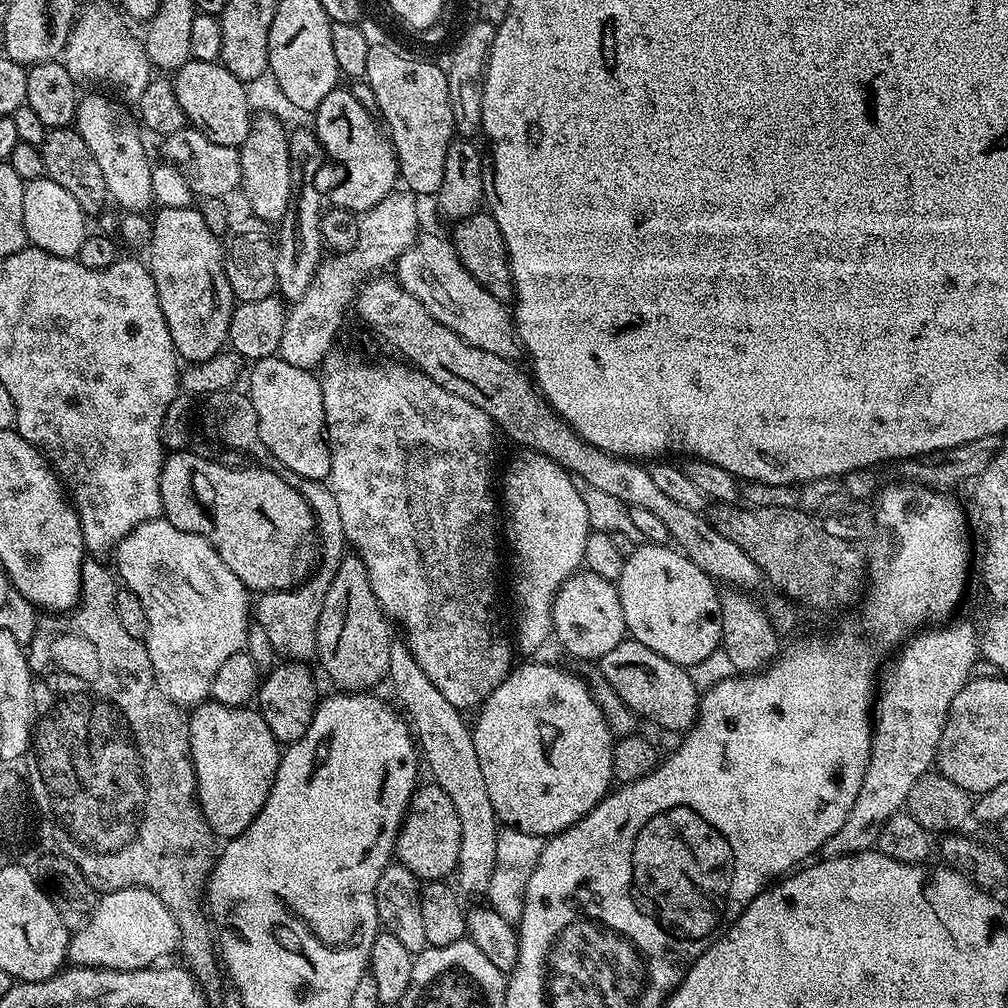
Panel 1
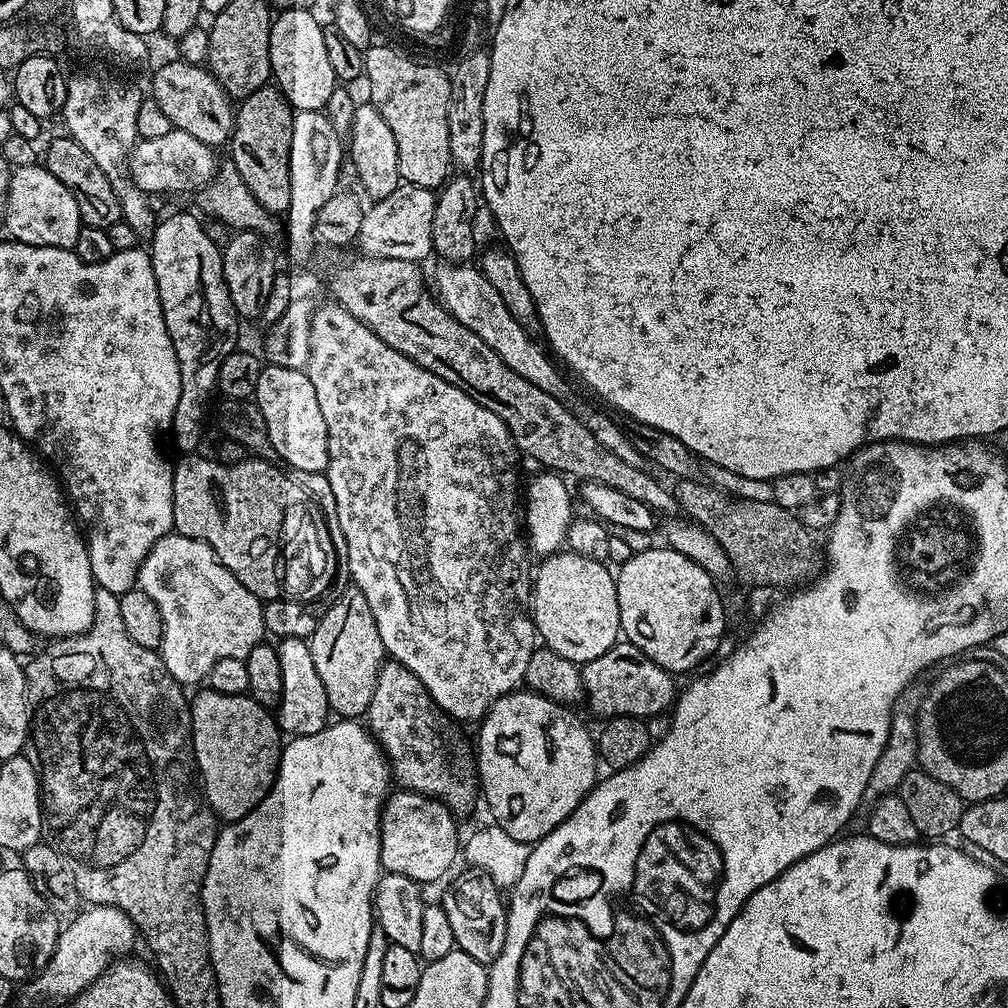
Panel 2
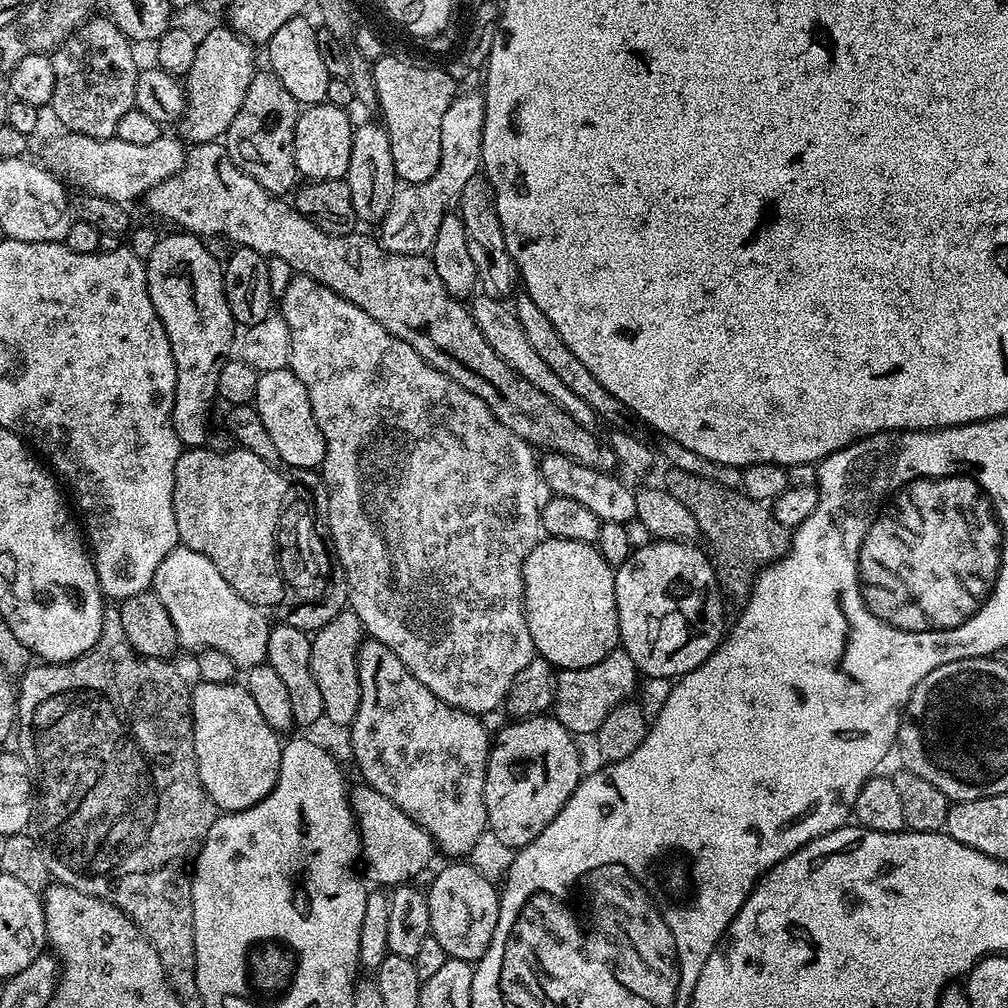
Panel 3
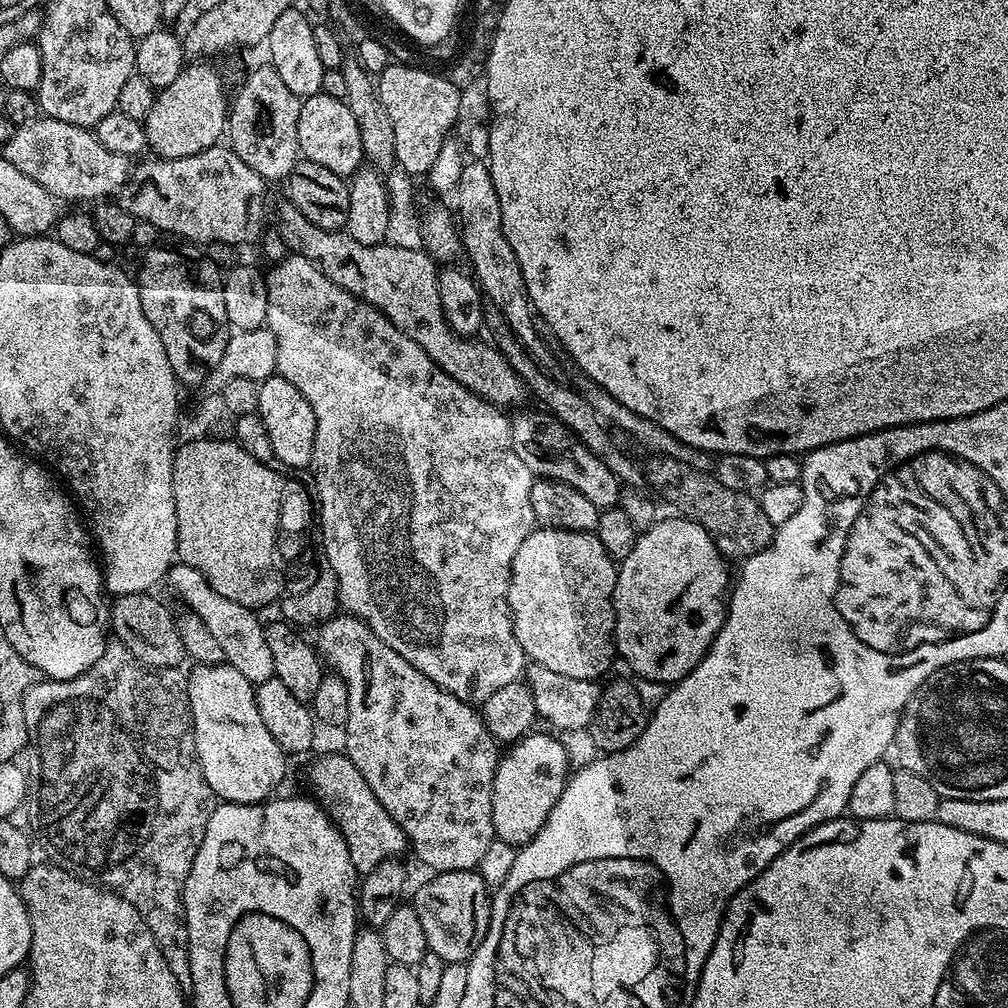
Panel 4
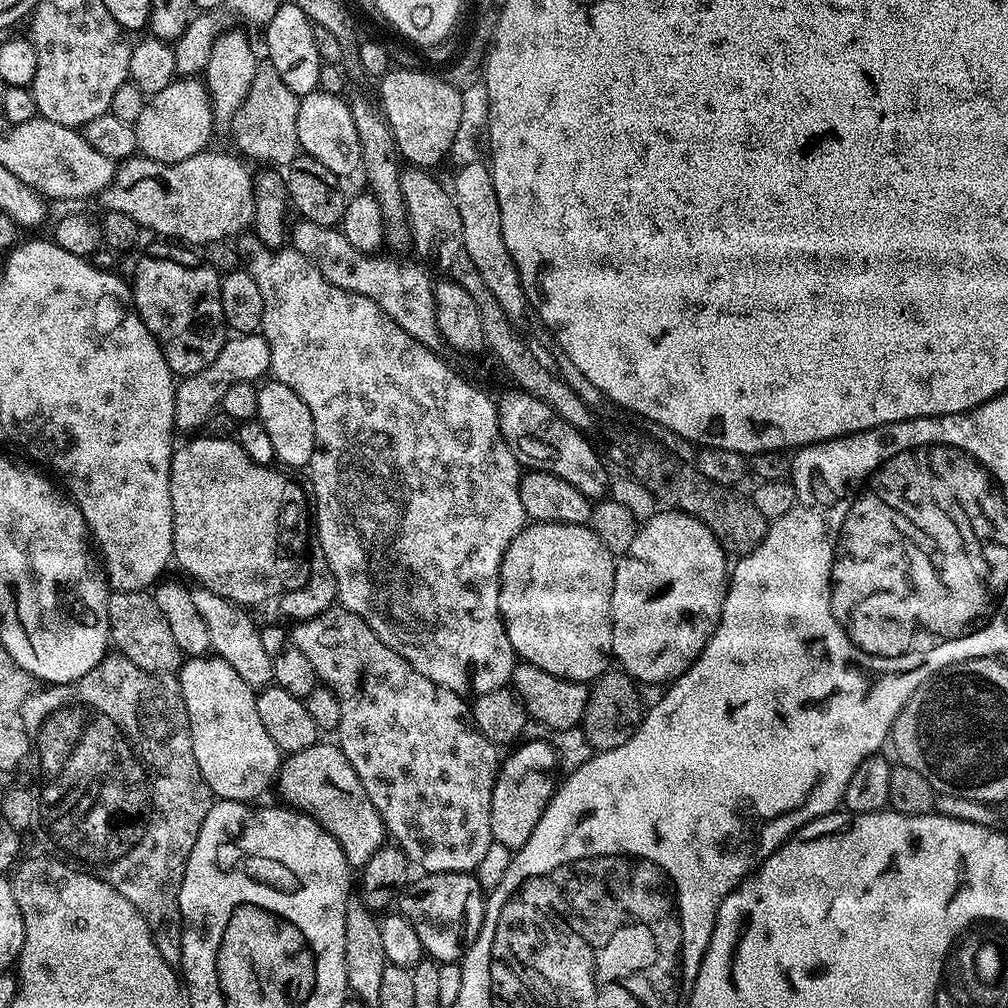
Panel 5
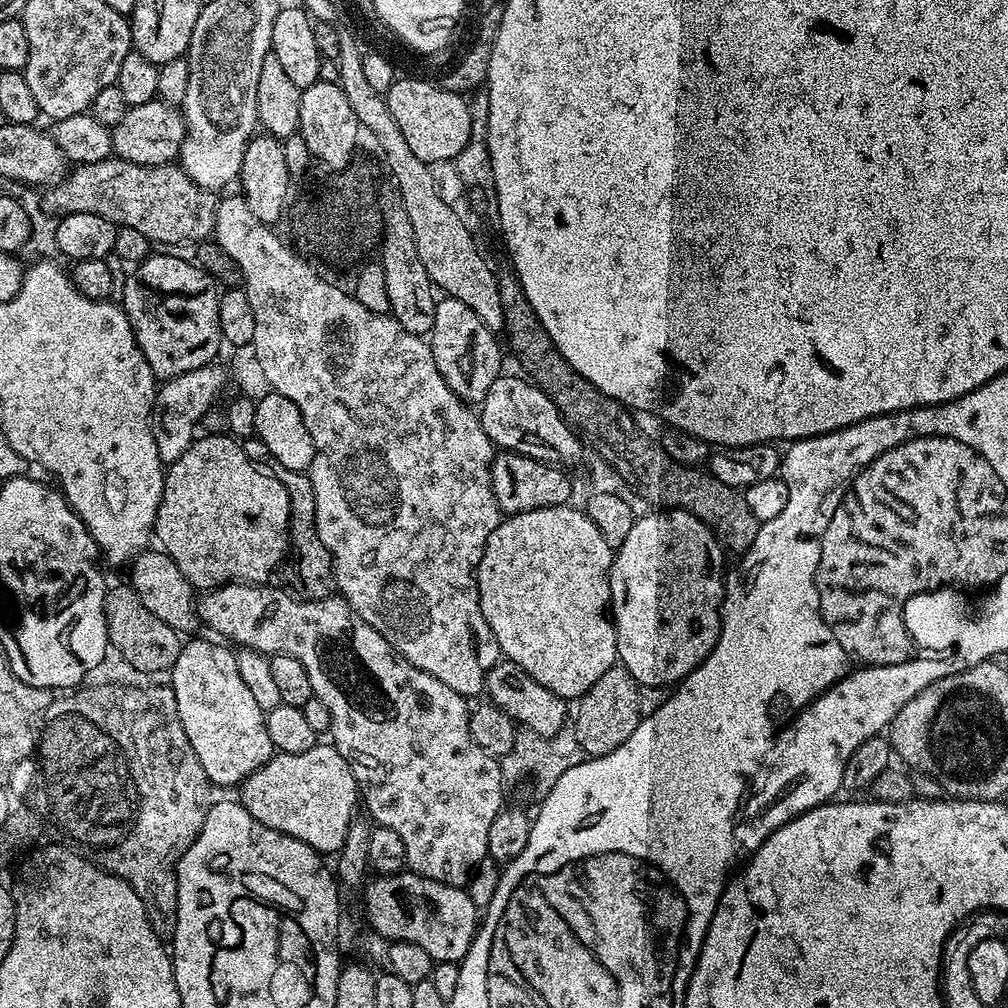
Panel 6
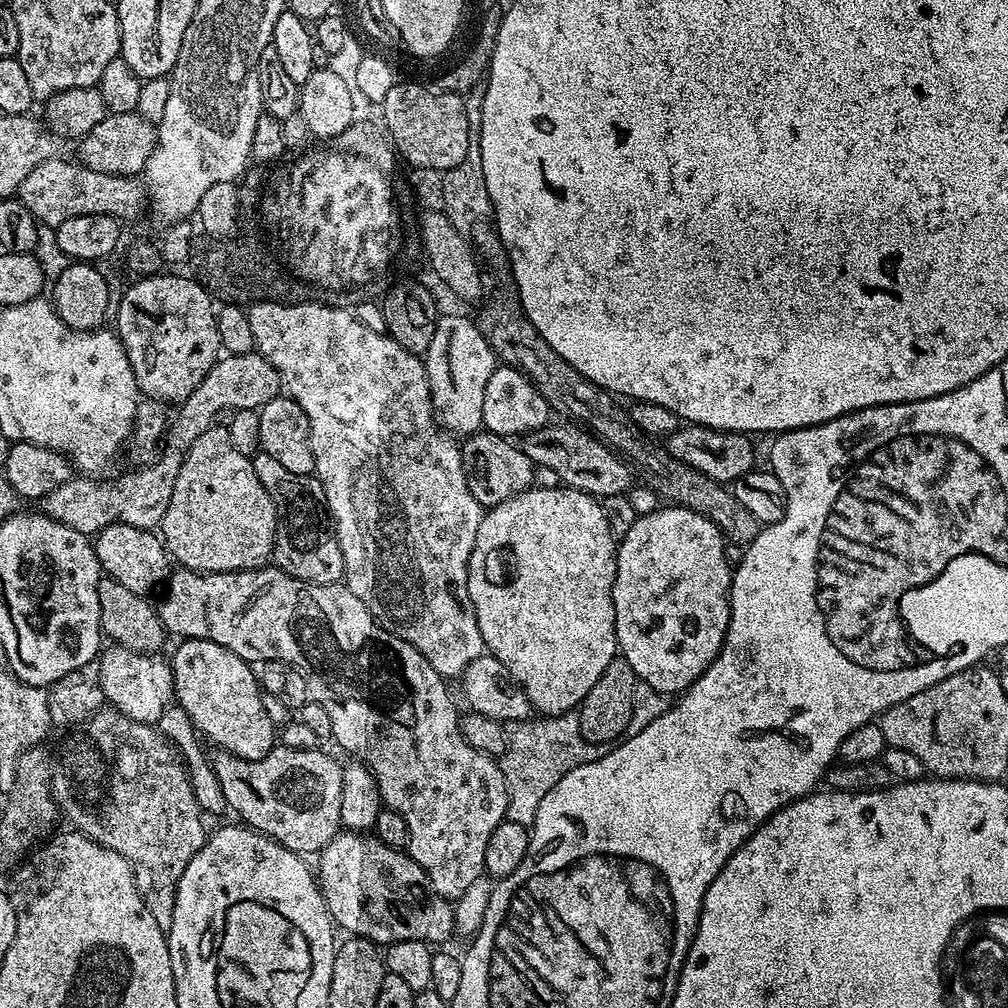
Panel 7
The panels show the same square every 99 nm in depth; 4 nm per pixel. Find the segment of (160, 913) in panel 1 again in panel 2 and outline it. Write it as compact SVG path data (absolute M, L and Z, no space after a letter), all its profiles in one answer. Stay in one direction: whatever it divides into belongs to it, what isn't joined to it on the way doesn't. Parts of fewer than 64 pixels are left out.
M93 904L87 910L89 912L77 911L74 918L61 927L54 954L50 954L46 966L23 985L26 999L67 1001L82 989L88 988L108 969L109 964L131 953L128 951L132 943L138 940L138 929L121 908L109 904Z

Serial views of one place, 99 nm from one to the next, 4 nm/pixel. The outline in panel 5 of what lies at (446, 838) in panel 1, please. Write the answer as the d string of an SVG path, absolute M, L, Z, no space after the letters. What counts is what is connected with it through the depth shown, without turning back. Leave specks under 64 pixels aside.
M318 742L306 750L285 755L280 765L279 773L274 781L275 787L280 787L280 796L287 807L298 812L304 812L317 820L320 827L326 829L342 846L342 850L348 859L349 869L363 869L366 862L370 862L370 854L385 843L386 829L378 810L374 810L374 802L366 798L366 786L358 778L358 774L350 766L346 754L340 749L339 743L324 744Z

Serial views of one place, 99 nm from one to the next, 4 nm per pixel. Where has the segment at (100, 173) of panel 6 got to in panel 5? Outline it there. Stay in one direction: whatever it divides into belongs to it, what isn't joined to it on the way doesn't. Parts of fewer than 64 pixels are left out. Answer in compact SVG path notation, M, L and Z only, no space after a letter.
M205 150L186 158L182 162L163 164L154 162L139 154L119 161L113 171L112 183L99 193L98 200L109 212L127 214L141 229L157 232L160 236L169 236L172 240L185 240L188 244L207 246L216 240L227 241L228 236L240 232L252 224L254 214L254 196L252 194L253 173L248 173L249 165L239 155L227 156L224 152Z

